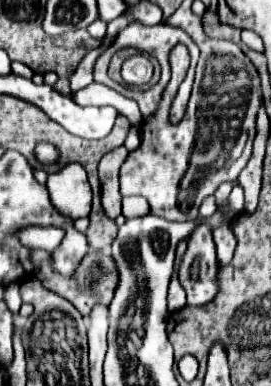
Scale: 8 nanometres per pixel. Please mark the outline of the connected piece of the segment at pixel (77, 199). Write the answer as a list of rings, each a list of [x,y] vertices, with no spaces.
[[[67,164],[59,172],[49,174],[47,190],[51,204],[69,218],[82,218],[91,208],[91,188],[81,164]]]

